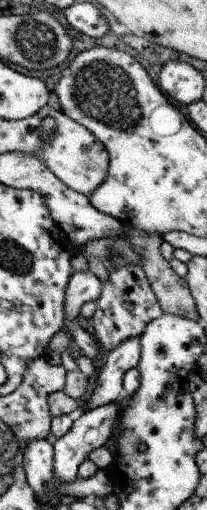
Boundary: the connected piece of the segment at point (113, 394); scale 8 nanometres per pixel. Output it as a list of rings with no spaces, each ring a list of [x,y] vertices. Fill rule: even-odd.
[[[140,337],[123,341],[117,349],[107,353],[105,363],[98,367],[97,380],[90,399],[83,405],[83,412],[113,403],[123,397],[122,379],[125,372],[135,368],[139,363]]]

